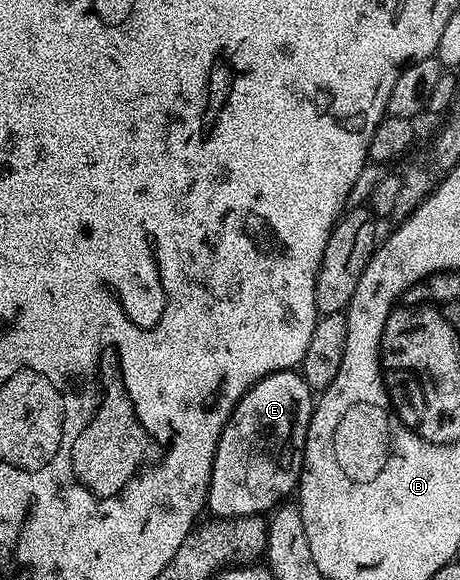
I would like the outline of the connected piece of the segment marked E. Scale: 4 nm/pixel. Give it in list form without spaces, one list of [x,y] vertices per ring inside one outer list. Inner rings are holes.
[[[299,370],[275,371],[266,377],[262,377],[250,390],[243,395],[238,402],[236,408],[232,411],[232,415],[226,421],[226,425],[222,429],[222,437],[218,437],[218,449],[214,453],[214,465],[210,473],[210,485],[208,486],[207,510],[218,519],[237,519],[238,517],[246,517],[247,515],[263,516],[265,513],[271,513],[289,498],[288,495],[297,490],[300,481],[300,470],[304,464],[304,442],[306,441],[306,433],[308,426],[312,420],[312,409],[314,406],[314,393],[306,385],[304,376]]]

